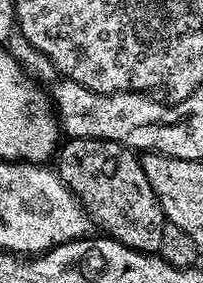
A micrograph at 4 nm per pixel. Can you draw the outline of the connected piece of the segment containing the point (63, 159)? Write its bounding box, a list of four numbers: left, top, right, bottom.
[57,138,164,254]

